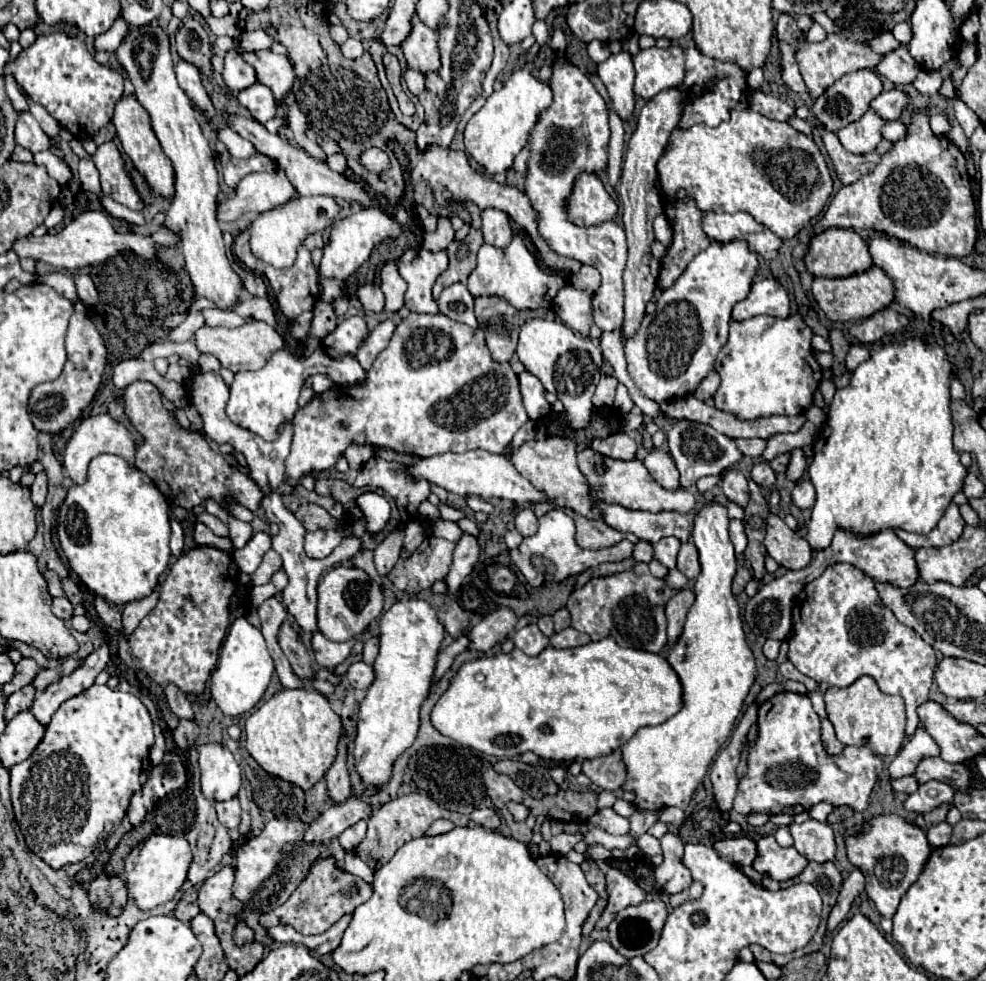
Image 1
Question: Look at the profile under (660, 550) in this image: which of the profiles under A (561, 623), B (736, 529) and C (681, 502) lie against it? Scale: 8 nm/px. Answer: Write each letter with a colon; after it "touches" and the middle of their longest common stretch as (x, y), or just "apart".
A: apart
B: apart
C: apart

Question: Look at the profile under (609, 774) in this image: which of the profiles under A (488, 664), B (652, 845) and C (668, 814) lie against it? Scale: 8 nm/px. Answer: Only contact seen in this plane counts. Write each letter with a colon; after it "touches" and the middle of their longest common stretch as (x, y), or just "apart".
A: touches (601, 756)
B: apart
C: apart

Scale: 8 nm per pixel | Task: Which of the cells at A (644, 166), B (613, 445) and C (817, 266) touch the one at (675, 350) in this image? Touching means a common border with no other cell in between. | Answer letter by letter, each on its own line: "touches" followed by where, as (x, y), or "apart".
A: touches (637, 329)
B: apart
C: apart

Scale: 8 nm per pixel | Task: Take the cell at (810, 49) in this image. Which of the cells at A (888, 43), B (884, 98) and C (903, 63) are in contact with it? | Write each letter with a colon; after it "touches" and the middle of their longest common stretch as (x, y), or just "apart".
A: touches (872, 48)
B: apart
C: touches (878, 61)

